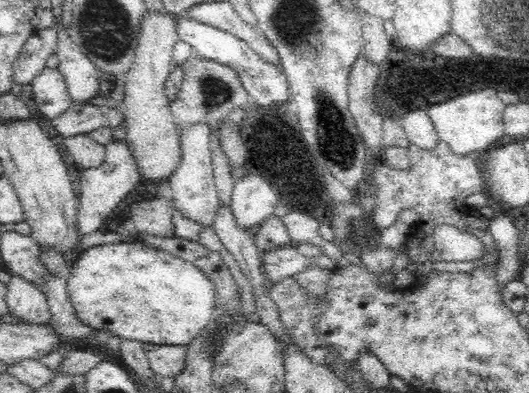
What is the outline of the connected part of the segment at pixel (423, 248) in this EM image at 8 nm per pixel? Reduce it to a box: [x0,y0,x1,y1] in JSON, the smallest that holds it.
[372,142,499,267]

